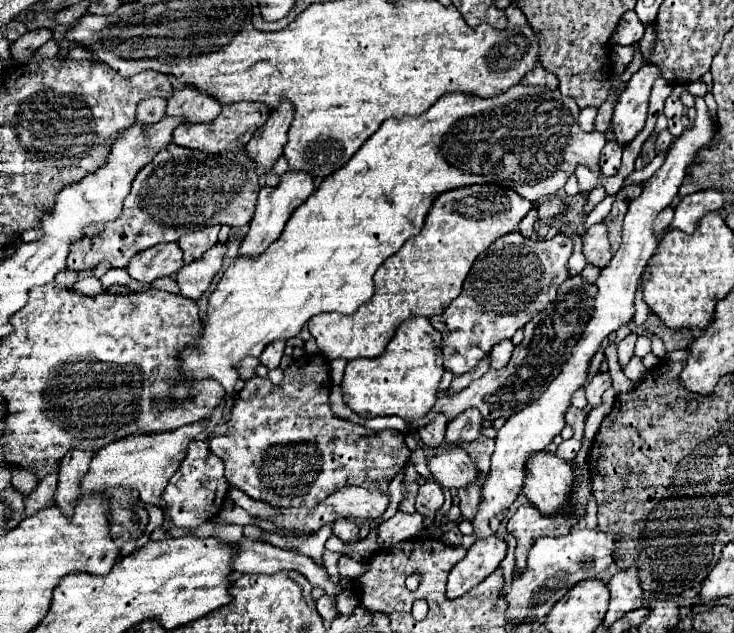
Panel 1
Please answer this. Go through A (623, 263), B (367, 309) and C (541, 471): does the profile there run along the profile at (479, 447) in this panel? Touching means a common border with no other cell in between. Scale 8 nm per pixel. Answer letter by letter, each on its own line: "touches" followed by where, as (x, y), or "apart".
A: touches (490, 460)
B: apart
C: apart

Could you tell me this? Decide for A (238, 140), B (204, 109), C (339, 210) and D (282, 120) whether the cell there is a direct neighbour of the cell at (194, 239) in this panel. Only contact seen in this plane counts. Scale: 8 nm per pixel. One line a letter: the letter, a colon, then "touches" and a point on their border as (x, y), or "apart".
A: apart
B: apart
C: apart
D: apart

